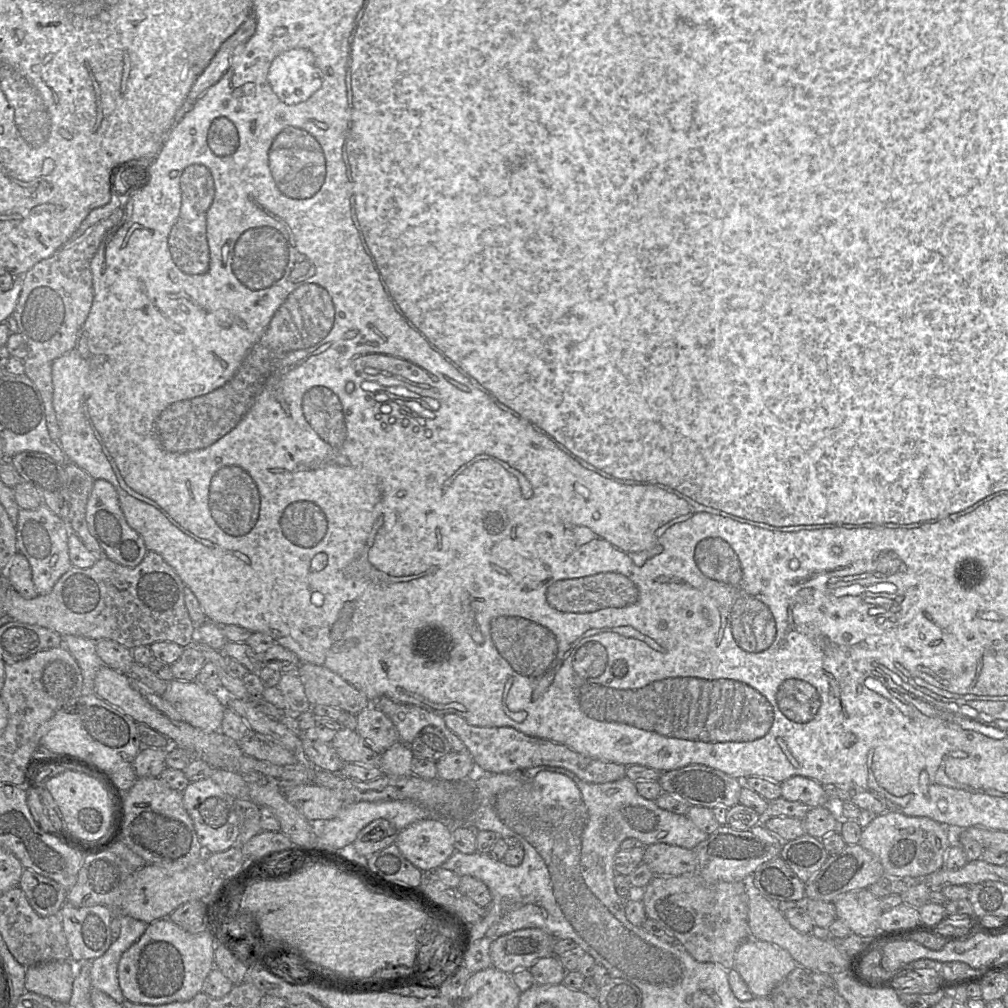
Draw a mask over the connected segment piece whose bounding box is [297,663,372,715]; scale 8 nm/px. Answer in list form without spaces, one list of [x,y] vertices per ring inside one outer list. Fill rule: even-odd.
[[[301,663],[297,675],[311,705],[327,705],[353,715],[372,705],[362,692],[324,666]]]

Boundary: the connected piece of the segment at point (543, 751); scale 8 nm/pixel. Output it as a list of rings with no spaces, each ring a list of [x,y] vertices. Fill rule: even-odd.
[[[453,713],[443,715],[447,727],[453,731],[467,747],[475,770],[479,773],[511,773],[536,766],[550,766],[567,769],[579,779],[589,783],[606,783],[626,777],[626,766],[614,762],[593,759],[577,753],[569,747],[548,739],[528,736],[518,730],[503,727],[479,727],[470,725],[461,716]]]

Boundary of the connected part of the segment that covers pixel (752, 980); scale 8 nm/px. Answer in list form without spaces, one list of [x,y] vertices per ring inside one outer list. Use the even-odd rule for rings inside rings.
[[[752,938],[743,942],[734,956],[734,969],[755,997],[769,997],[774,988],[796,967],[797,962],[786,950]]]

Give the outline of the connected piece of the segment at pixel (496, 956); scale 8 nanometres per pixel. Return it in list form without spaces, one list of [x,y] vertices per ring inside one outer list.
[[[525,928],[497,938],[490,946],[491,966],[508,974],[530,969],[540,958],[553,955],[555,938],[539,928]]]

